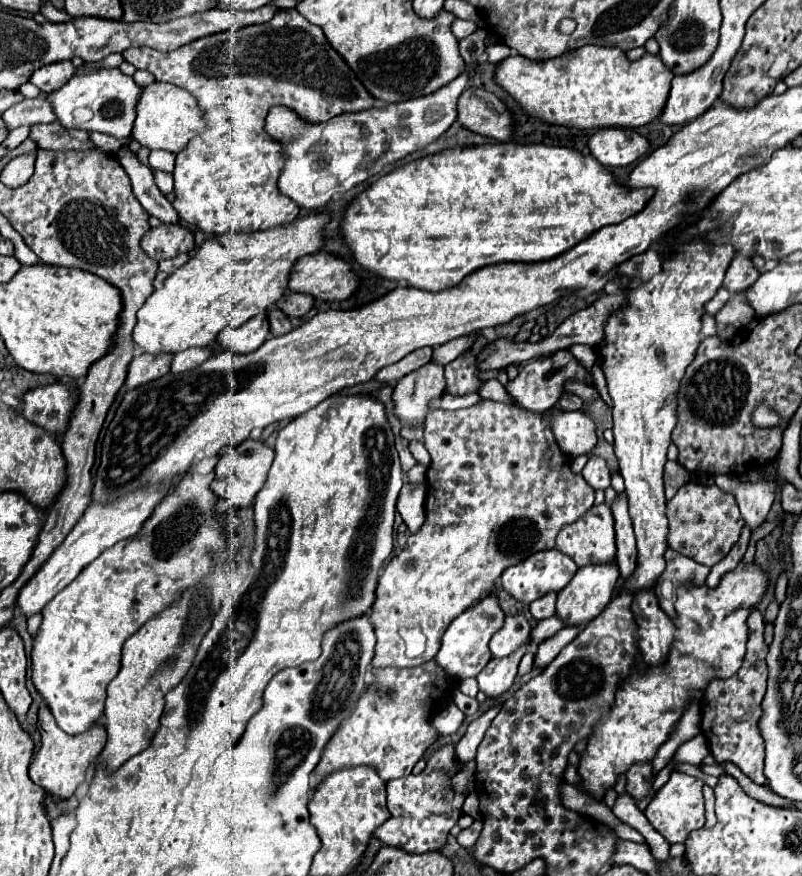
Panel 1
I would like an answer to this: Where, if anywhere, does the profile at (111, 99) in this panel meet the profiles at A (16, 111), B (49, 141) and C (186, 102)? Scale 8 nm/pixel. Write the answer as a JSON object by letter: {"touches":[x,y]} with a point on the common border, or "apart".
{"A":{"touches":[50,106]},"B":{"touches":[71,127]},"C":{"touches":[133,110]}}

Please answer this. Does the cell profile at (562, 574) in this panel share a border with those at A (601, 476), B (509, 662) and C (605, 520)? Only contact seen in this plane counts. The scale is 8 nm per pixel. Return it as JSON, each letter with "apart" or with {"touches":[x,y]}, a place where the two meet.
{"A":"apart","B":"apart","C":{"touches":[568,556]}}

